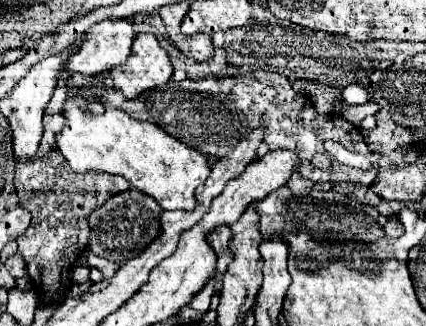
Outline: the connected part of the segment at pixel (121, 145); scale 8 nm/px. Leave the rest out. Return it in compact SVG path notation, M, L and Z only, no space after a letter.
M68 93L64 109L64 127L56 133L56 145L70 163L72 171L106 171L110 175L126 177L136 189L152 195L162 209L192 211L194 189L204 183L210 173L208 159L196 149L186 147L184 143L170 137L160 127L136 121L128 113L114 107L104 107L104 113L88 111L88 101L82 95Z

